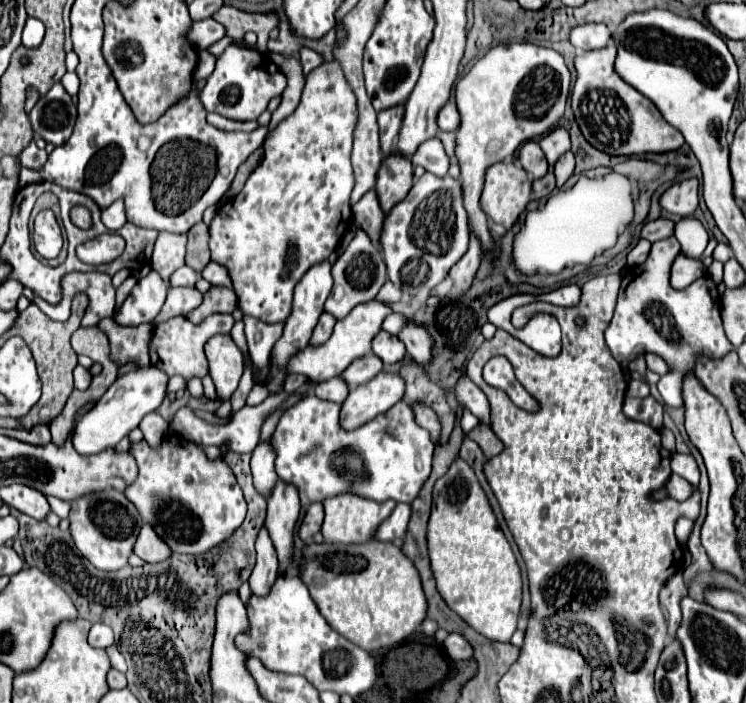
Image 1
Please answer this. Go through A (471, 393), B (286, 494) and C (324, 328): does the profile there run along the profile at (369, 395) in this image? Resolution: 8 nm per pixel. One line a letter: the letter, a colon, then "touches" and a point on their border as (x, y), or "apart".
A: apart
B: apart
C: apart

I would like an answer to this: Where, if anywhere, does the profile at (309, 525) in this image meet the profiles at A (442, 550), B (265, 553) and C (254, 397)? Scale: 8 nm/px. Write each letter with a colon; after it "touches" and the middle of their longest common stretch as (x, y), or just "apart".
A: apart
B: apart
C: apart

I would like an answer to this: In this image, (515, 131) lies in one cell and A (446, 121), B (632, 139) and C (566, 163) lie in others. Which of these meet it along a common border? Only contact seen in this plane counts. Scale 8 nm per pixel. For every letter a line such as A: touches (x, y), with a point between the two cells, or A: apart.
A: touches (458, 114)
B: touches (569, 91)
C: apart

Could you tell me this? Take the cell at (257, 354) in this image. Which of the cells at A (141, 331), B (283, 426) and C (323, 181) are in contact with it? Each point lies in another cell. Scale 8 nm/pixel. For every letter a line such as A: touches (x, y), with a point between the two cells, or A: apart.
A: apart
B: apart
C: touches (264, 321)

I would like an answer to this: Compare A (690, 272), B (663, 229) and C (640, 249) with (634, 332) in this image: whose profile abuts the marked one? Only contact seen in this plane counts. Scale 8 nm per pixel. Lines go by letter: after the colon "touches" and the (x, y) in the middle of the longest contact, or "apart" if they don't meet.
A: touches (669, 277)
B: touches (663, 238)
C: touches (644, 261)

